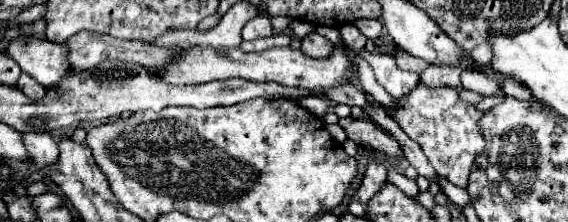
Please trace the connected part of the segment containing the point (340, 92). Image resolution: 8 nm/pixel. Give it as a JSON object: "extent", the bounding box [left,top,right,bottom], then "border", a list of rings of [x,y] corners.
{"extent":[322,86,368,110],"border":[[[334,86],[334,88],[328,88],[322,92],[330,102],[334,104],[348,104],[348,106],[358,106],[362,110],[368,108],[366,104],[366,98],[360,90],[356,90],[354,86]]]}

